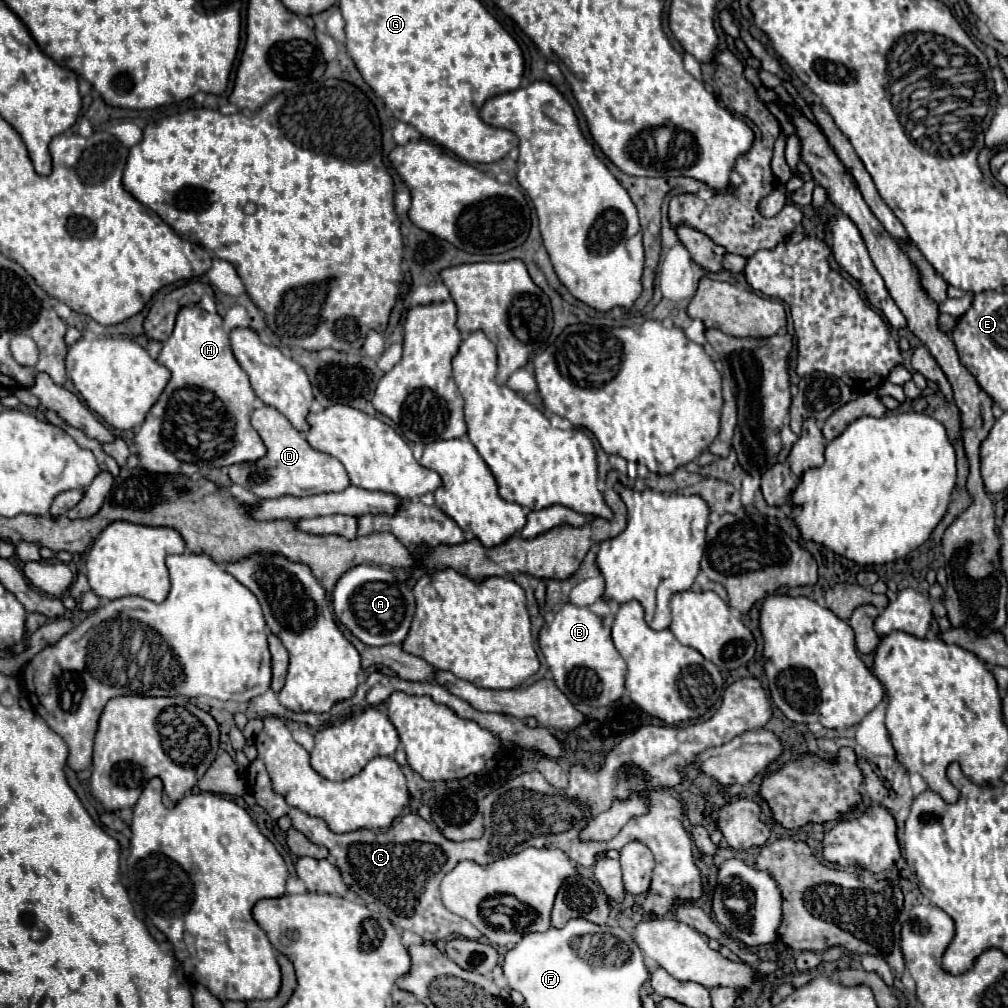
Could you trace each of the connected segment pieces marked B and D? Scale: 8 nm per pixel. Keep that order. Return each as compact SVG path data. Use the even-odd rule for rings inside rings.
M600 597L592 605L570 605L564 603L554 619L540 629L538 645L552 671L556 687L574 703L588 707L604 707L618 701L624 693L626 663L612 643L611 627L618 609L614 611L614 600Z
M264 405L264 407L256 409L252 413L252 427L260 433L262 441L268 447L268 453L254 463L232 465L228 475L234 483L242 485L244 489L252 491L254 495L258 495L262 499L276 499L276 497L284 497L284 495L308 497L308 495L316 495L316 493L342 491L350 485L344 465L336 457L312 449L308 445L308 441L304 439L304 435L300 431L296 431L290 425L290 421L274 407Z

